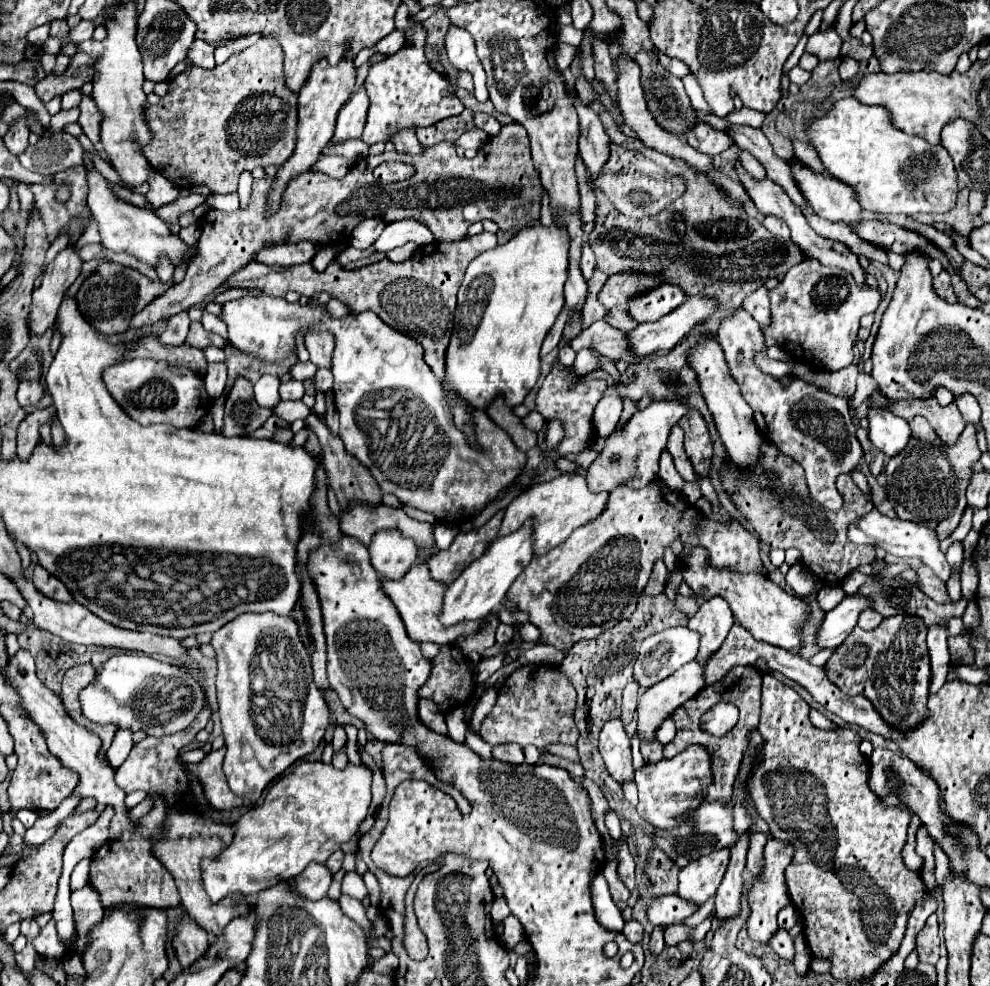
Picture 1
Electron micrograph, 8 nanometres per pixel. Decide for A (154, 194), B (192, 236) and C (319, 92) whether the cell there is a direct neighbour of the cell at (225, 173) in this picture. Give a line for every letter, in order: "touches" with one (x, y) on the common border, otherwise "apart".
A: touches (167, 179)
B: apart
C: touches (296, 131)

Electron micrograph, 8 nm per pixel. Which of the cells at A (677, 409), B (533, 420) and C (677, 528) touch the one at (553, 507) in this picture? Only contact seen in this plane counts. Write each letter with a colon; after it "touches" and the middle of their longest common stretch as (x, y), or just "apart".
A: touches (592, 490)
B: apart
C: touches (576, 528)

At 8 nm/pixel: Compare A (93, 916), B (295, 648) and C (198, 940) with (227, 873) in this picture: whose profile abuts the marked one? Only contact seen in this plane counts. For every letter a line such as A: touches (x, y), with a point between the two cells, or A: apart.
A: apart
B: touches (275, 779)
C: apart

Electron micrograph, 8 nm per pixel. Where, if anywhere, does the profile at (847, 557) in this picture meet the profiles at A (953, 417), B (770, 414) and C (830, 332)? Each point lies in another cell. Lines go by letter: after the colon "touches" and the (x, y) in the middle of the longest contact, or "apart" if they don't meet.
A: apart
B: touches (806, 480)
C: apart

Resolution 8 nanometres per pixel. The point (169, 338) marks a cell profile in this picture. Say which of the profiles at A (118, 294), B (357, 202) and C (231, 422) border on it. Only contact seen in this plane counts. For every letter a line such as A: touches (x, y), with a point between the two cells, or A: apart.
A: apart
B: touches (177, 313)
C: apart

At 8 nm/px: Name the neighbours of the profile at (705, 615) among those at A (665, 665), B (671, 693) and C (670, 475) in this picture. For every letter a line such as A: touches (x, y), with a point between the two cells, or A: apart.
A: touches (699, 639)
B: touches (700, 662)
C: apart

